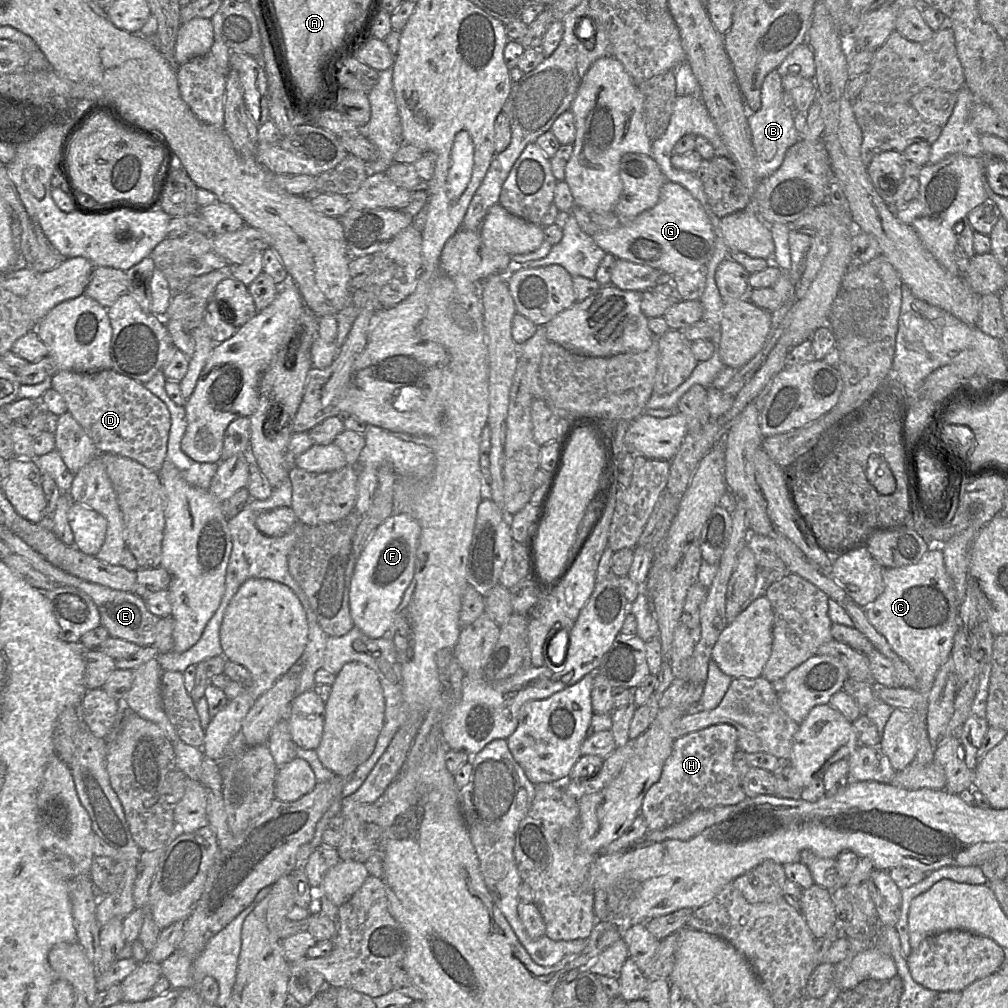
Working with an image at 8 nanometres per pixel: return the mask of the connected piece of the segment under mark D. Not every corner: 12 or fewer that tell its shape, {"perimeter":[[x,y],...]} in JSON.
{"perimeter":[[113,368],[65,370],[51,388],[99,453],[158,474],[171,418]]}

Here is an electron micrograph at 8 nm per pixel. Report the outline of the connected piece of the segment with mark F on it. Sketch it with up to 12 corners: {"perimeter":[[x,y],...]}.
{"perimeter":[[394,513],[355,562],[354,626],[385,635],[413,580],[420,526]]}

